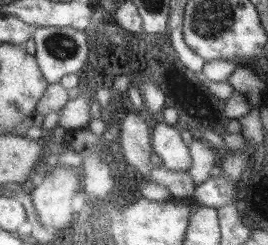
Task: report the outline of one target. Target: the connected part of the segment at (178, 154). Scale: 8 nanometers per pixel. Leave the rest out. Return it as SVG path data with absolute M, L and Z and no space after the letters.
M163 121L153 125L152 129L152 151L163 159L163 166L176 172L188 171L192 164L192 155L181 133Z

